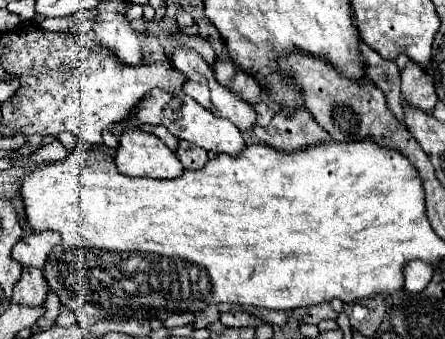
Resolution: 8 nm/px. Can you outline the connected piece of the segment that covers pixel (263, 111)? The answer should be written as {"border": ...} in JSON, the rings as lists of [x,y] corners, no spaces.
{"border":[[[256,103],[254,111],[256,111],[256,123],[260,127],[266,127],[270,123],[270,119],[276,115],[276,109],[272,105],[268,105],[268,103]]]}

